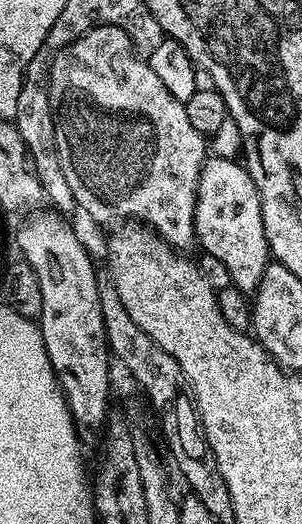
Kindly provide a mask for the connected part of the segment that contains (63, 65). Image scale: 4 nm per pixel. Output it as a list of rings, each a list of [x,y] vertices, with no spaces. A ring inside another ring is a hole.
[[[105,23],[90,28],[82,37],[78,37],[68,47],[61,47],[59,51],[51,56],[48,65],[48,92],[50,93],[50,109],[54,117],[54,137],[58,149],[58,161],[62,165],[62,173],[66,173],[66,181],[70,185],[70,193],[74,193],[74,201],[77,208],[85,211],[90,218],[102,226],[108,227],[111,223],[120,223],[123,219],[136,219],[141,224],[147,225],[168,243],[173,249],[188,249],[184,247],[193,246],[196,243],[196,226],[194,225],[194,209],[196,208],[196,190],[200,180],[200,170],[204,167],[206,158],[205,136],[190,125],[186,117],[184,104],[178,102],[158,81],[154,69],[150,69],[147,61],[138,60],[138,52],[132,46],[132,39],[120,27],[111,27]]]

